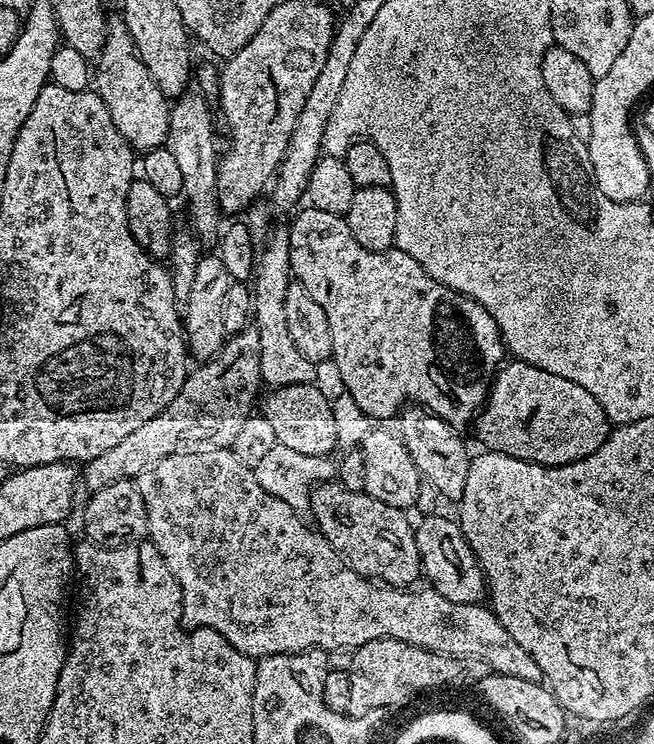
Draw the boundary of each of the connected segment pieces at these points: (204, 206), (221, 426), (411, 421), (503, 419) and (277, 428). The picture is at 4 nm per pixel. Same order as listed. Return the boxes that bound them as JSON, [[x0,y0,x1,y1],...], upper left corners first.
[[166,90,222,245],[82,326,262,494],[398,406,471,502],[474,358,610,466],[262,383,337,457]]

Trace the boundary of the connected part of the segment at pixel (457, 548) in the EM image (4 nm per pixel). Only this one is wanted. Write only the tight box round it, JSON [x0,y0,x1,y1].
[415,514,486,604]

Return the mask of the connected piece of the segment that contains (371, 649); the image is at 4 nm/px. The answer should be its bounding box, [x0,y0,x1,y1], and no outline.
[347,638,450,716]

